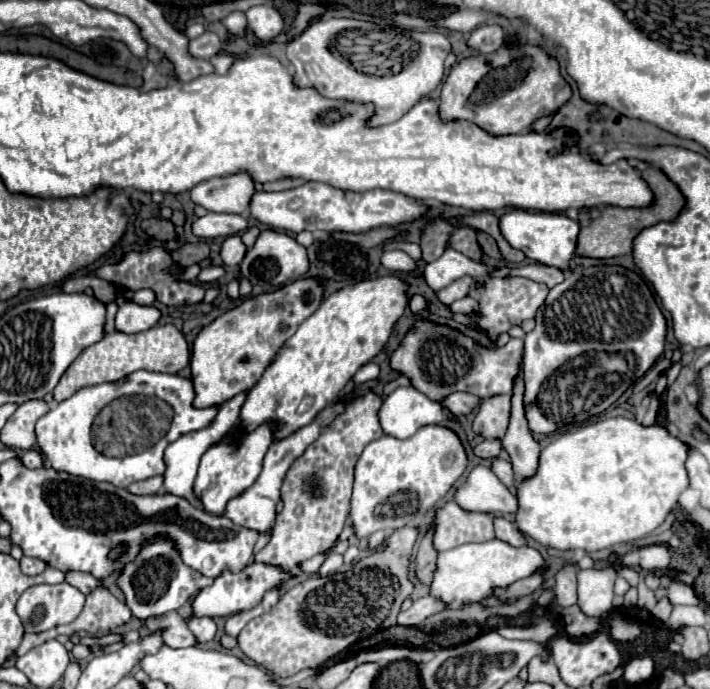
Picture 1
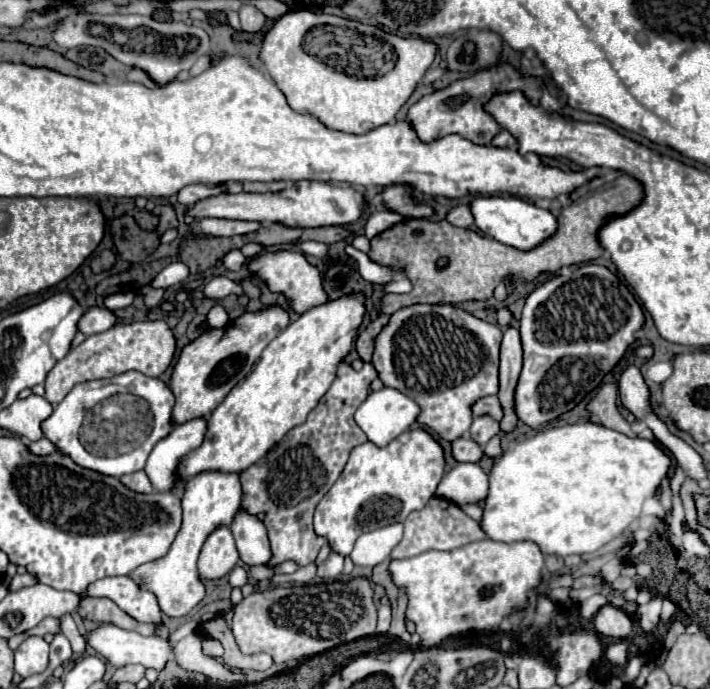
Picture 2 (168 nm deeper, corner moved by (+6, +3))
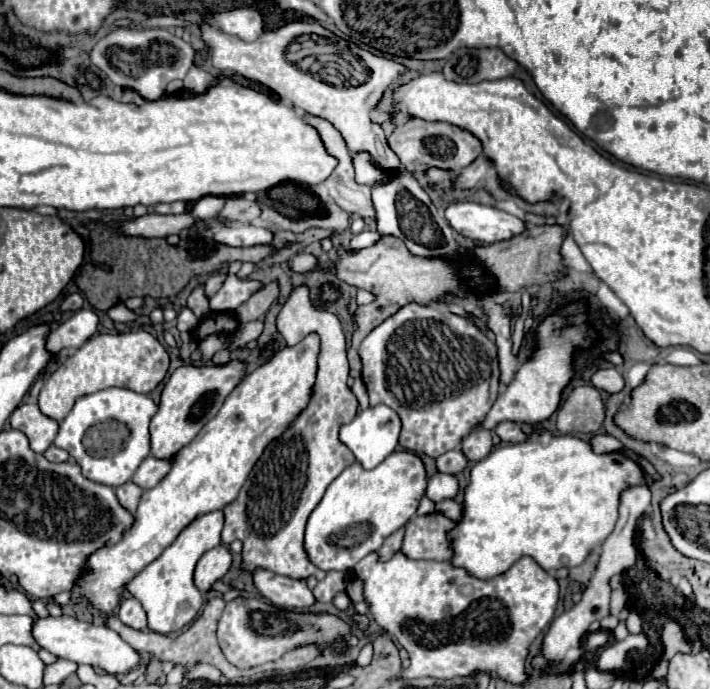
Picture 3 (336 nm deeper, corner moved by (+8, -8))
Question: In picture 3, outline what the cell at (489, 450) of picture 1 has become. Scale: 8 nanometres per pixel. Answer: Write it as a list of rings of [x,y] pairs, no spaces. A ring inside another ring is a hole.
[[[451,449],[451,451],[443,453],[441,457],[437,457],[437,469],[441,473],[455,475],[455,473],[461,473],[465,469],[465,465],[467,465],[467,459],[461,453],[461,449]]]

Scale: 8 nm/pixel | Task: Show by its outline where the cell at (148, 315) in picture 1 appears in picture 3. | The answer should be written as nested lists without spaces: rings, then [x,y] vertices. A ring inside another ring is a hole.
[[[79,309],[65,323],[47,335],[45,349],[57,355],[63,347],[81,347],[97,331],[97,315],[93,309]]]

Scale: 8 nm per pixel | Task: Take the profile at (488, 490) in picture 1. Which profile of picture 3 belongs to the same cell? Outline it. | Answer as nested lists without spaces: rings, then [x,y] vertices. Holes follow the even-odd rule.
[[[435,473],[433,477],[429,477],[427,481],[427,489],[425,495],[431,501],[443,501],[443,499],[453,499],[459,491],[459,483],[453,475],[447,473]]]

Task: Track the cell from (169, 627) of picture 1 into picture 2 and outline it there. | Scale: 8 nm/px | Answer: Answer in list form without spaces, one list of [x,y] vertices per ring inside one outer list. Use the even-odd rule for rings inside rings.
[[[131,576],[95,580],[87,586],[87,594],[111,598],[119,608],[123,608],[137,622],[155,624],[155,626],[163,624],[163,612],[157,604],[157,598],[151,592],[137,588]]]

